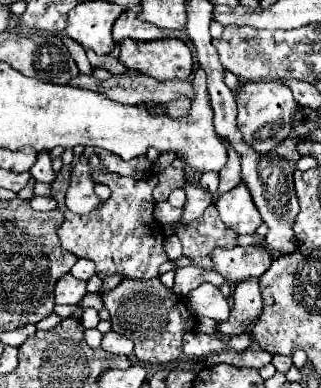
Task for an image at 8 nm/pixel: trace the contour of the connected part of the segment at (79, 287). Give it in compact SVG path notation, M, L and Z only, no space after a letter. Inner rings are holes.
M65 274L55 286L55 304L77 304L87 294L85 282Z

